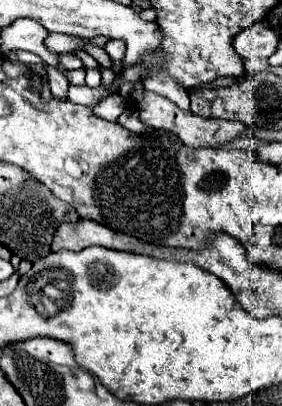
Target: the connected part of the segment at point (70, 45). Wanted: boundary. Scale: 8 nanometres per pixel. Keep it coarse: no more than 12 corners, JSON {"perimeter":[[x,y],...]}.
{"perimeter":[[49,33],[44,43],[57,54],[72,53],[87,44],[105,47],[105,36],[93,39]]}

